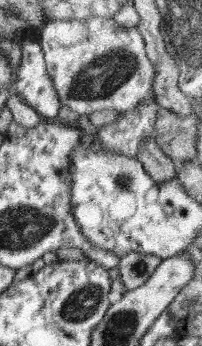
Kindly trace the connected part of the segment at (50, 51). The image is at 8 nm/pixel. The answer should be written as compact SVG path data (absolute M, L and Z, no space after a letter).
M91 17L87 20L49 20L39 38L46 69L62 106L83 116L97 110L115 110L119 115L133 112L136 106L155 97L152 90L154 66L148 59L145 40L138 28L119 25L114 18Z

